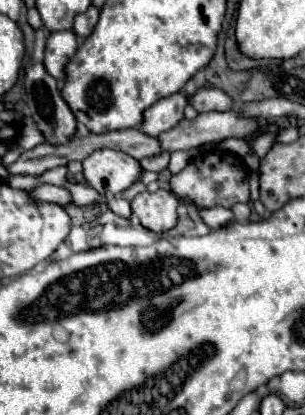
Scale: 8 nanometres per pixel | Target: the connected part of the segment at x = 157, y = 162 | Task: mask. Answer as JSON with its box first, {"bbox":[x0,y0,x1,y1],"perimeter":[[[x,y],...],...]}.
{"bbox":[140,152,170,172],"perimeter":[[[160,152],[160,154],[156,154],[156,156],[142,158],[142,160],[140,160],[140,166],[142,166],[144,170],[162,172],[162,170],[168,166],[168,160],[170,160],[170,154],[168,154],[168,152]]]}

